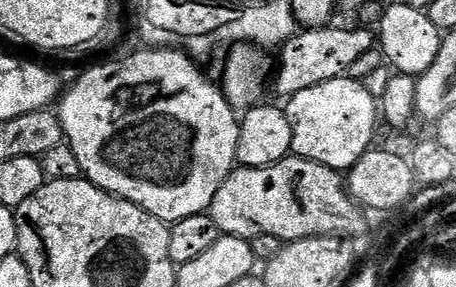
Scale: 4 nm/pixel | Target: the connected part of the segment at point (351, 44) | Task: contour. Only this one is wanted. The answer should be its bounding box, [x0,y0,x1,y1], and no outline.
[276,27,375,99]

